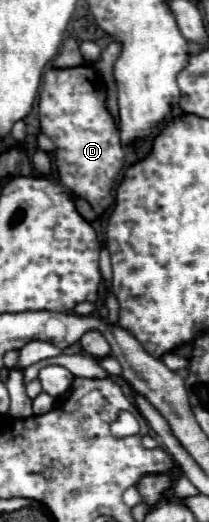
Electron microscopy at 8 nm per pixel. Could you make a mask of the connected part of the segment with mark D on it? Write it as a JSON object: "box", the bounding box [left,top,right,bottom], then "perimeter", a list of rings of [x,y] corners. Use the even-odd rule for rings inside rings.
{"box":[38,66,124,214],"perimeter":[[[76,66],[76,68],[48,68],[42,78],[40,102],[38,102],[38,118],[42,132],[54,140],[56,152],[54,160],[58,166],[58,174],[62,184],[74,192],[76,196],[84,198],[96,214],[102,214],[112,204],[112,186],[116,176],[124,166],[124,148],[120,144],[120,132],[106,108],[106,88],[102,76],[92,66]]]}

